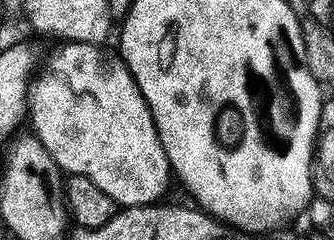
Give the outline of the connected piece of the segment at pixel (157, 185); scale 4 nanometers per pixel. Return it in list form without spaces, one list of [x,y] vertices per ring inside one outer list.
[[[65,42],[48,59],[30,91],[30,123],[40,144],[54,157],[61,172],[90,177],[104,193],[121,208],[143,207],[156,199],[168,187],[170,168],[160,144],[150,109],[128,72],[119,54],[107,51],[107,46],[95,43]]]

